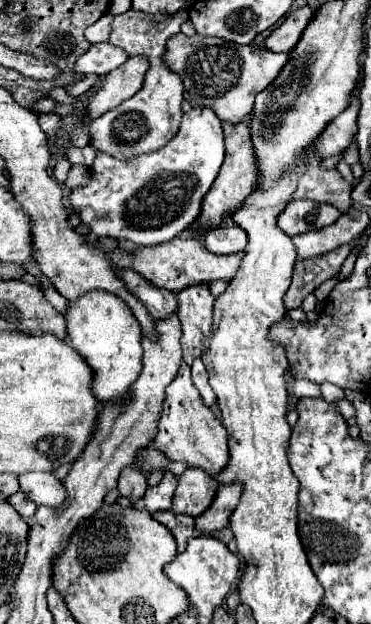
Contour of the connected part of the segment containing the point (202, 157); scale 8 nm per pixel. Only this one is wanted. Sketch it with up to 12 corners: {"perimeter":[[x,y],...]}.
{"perimeter":[[210,107],[158,151],[98,151],[70,193],[98,237],[190,229],[224,161]]}

